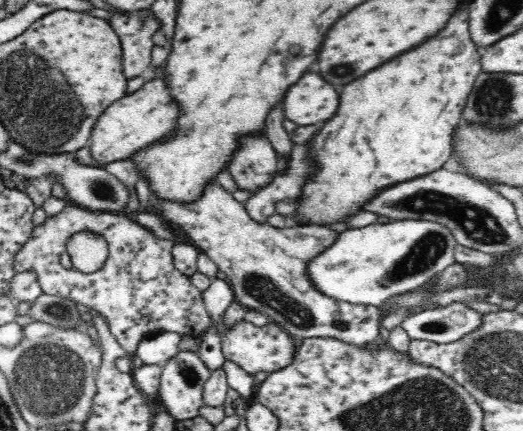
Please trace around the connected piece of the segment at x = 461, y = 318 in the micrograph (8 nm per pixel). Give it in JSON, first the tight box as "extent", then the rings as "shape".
{"extent":[400,301,483,344],"shape":[[[454,301],[446,306],[433,305],[417,310],[406,316],[400,326],[411,339],[427,339],[436,343],[447,344],[475,333],[483,324],[483,313],[466,306],[462,302]]]}

